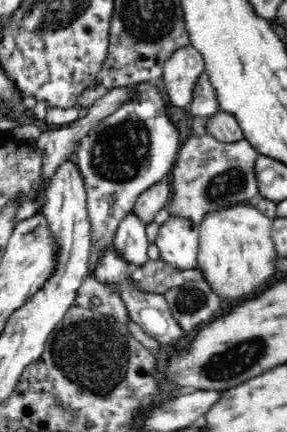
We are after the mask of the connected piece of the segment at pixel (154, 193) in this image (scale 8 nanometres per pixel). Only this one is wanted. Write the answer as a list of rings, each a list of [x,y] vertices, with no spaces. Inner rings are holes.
[[[169,176],[141,192],[136,200],[134,211],[143,222],[151,222],[163,206],[168,206],[171,195],[172,183]]]

